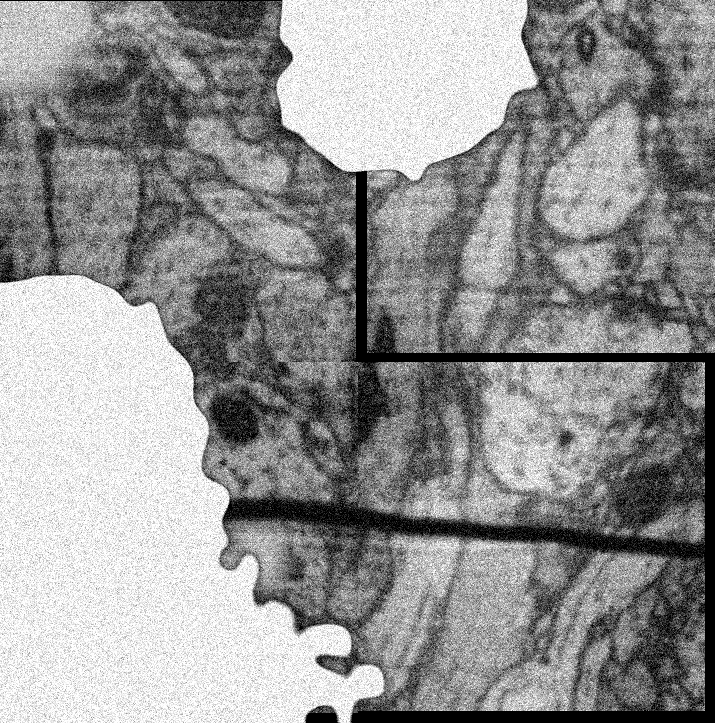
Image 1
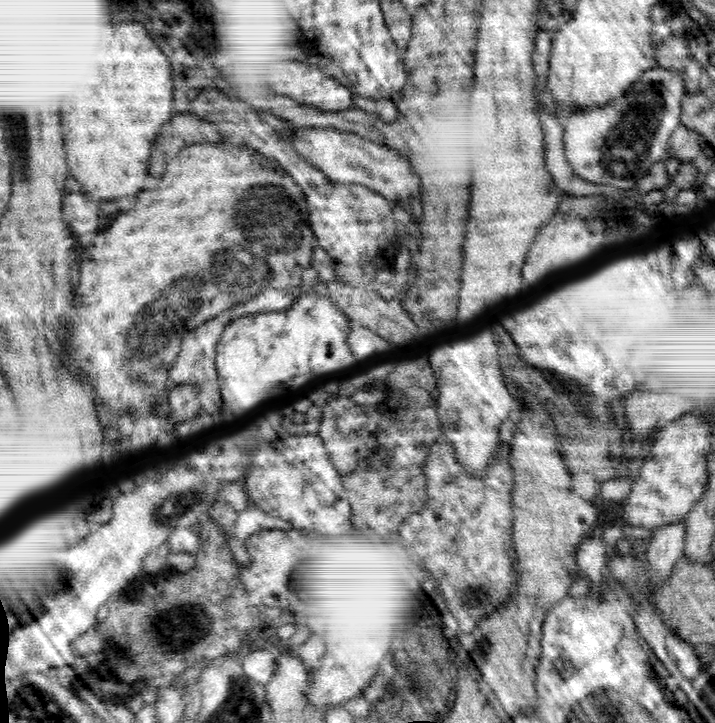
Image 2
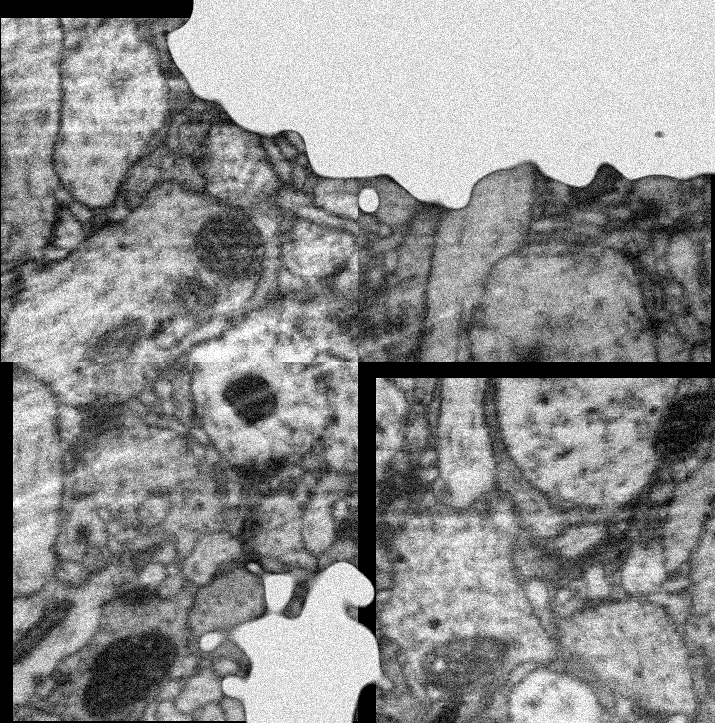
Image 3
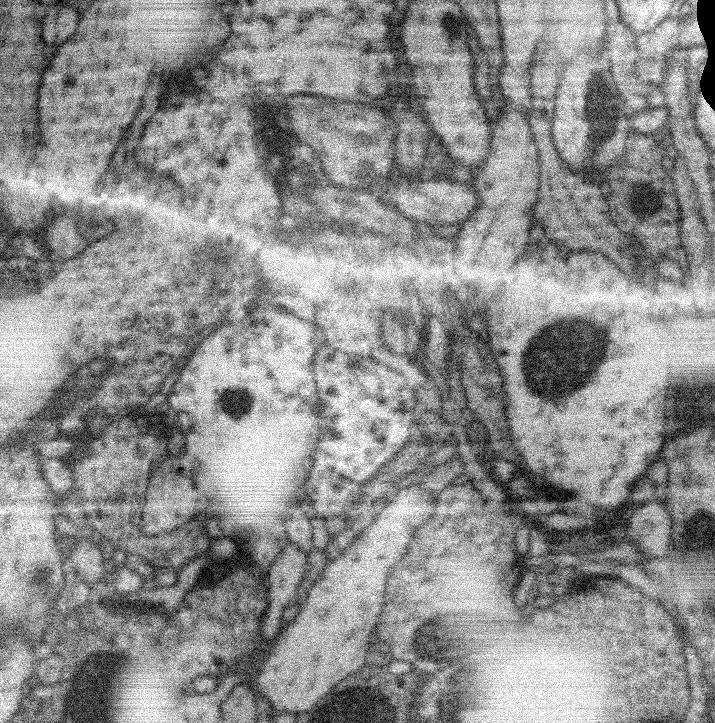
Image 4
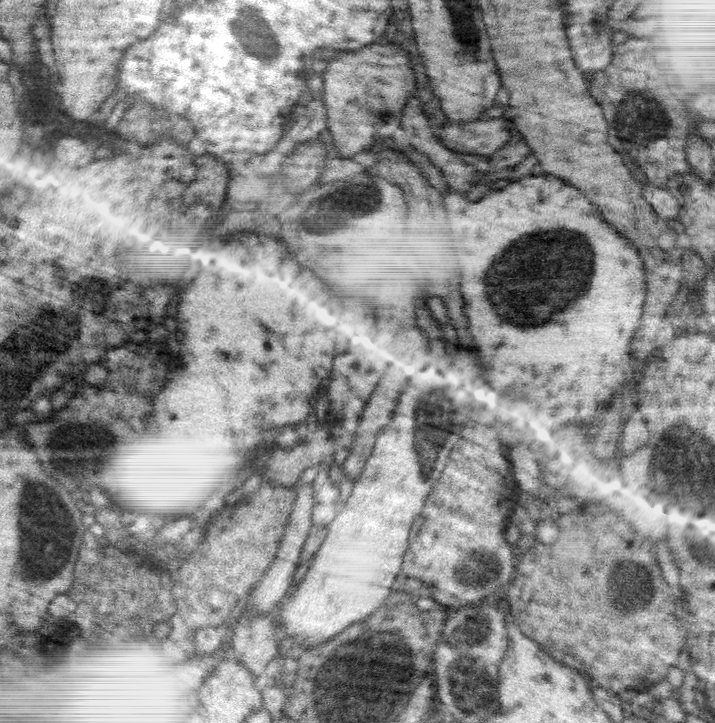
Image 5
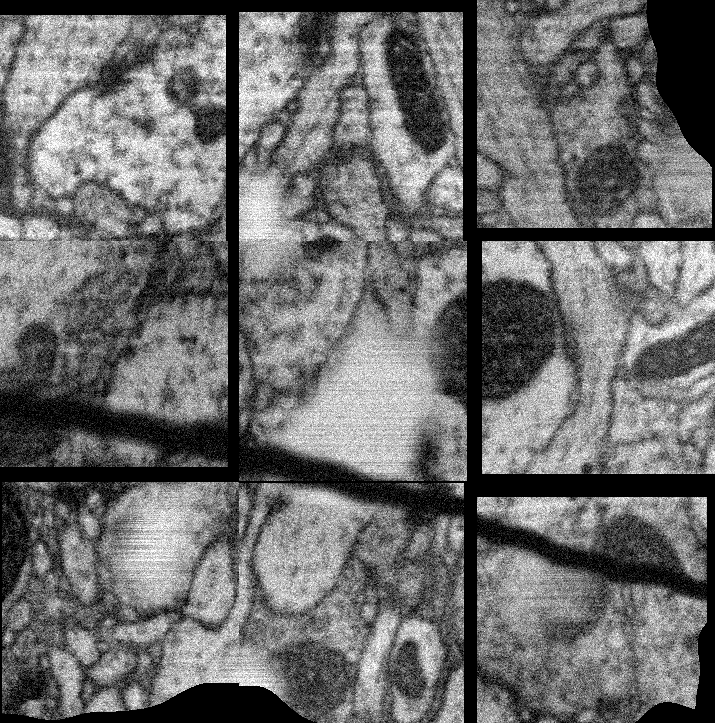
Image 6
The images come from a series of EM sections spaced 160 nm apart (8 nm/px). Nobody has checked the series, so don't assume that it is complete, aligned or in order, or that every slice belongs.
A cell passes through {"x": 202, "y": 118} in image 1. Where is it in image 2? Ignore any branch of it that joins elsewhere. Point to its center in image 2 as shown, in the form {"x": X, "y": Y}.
{"x": 310, "y": 86}

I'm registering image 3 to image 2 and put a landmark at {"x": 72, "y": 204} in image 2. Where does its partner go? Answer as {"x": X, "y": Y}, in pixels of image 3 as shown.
{"x": 58, "y": 218}

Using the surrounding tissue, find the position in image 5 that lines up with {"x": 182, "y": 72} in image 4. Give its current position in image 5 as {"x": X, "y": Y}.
{"x": 202, "y": 0}

